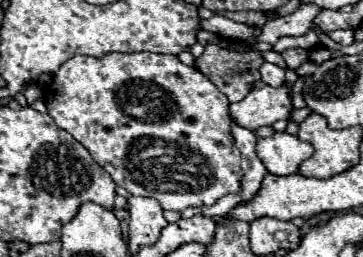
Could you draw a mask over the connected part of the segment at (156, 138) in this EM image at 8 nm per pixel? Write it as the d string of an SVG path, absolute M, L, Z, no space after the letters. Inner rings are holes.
M108 52L100 58L94 56L72 56L66 60L58 72L54 74L50 86L44 92L44 104L48 108L48 114L56 120L60 128L70 132L90 154L92 158L112 176L112 180L126 188L134 196L150 196L156 198L164 210L184 210L188 206L212 206L218 198L230 194L230 192L240 192L240 152L234 146L232 134L230 134L230 116L228 116L228 98L202 74L196 72L196 68L182 64L176 56L172 54L156 54L156 52Z

